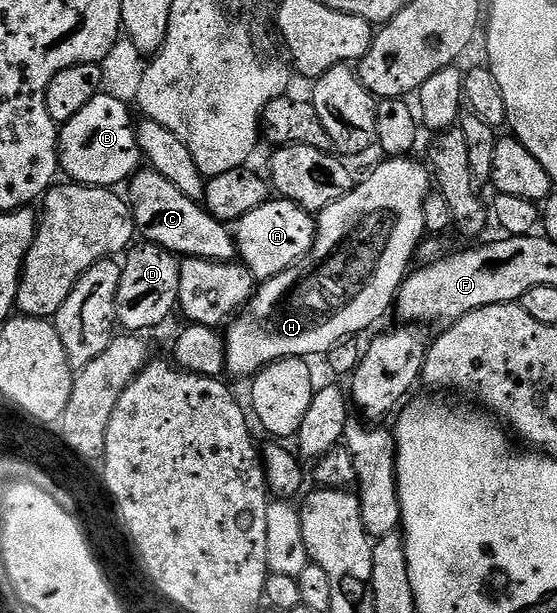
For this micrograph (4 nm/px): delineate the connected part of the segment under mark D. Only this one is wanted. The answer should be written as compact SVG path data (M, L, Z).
M143 241L141 245L135 245L125 255L126 262L121 263L122 275L120 288L116 292L114 316L117 325L126 332L146 332L142 330L160 325L173 310L175 313L178 306L179 259L170 251L154 246L151 242Z

